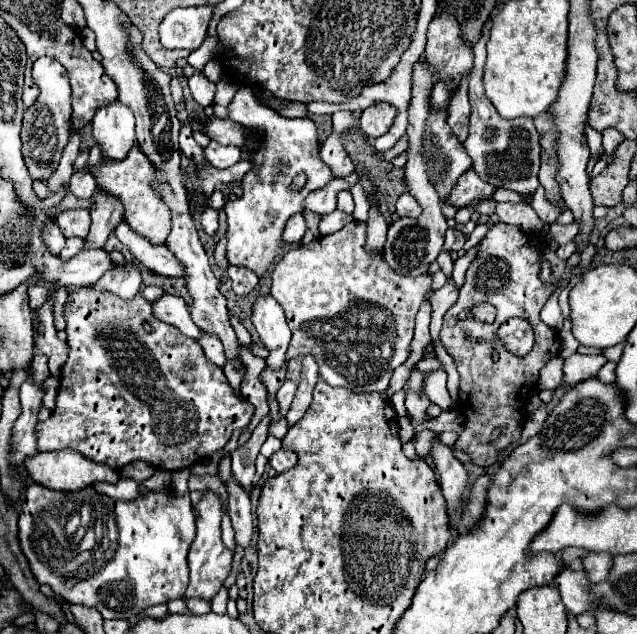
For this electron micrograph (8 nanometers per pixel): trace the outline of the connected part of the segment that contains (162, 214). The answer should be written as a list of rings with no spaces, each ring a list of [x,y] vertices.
[[[137,142],[133,146],[133,150],[129,150],[127,158],[123,158],[123,160],[105,158],[105,160],[97,162],[93,168],[85,166],[85,170],[89,170],[93,174],[93,178],[97,180],[97,188],[101,192],[115,196],[123,204],[123,218],[131,226],[133,232],[147,238],[153,246],[165,244],[165,240],[169,236],[169,228],[171,228],[171,210],[161,200],[161,196],[157,196],[157,190],[153,188],[153,182],[159,176],[157,168],[153,168],[153,164],[149,164],[149,158],[141,152],[141,148],[137,148]]]

